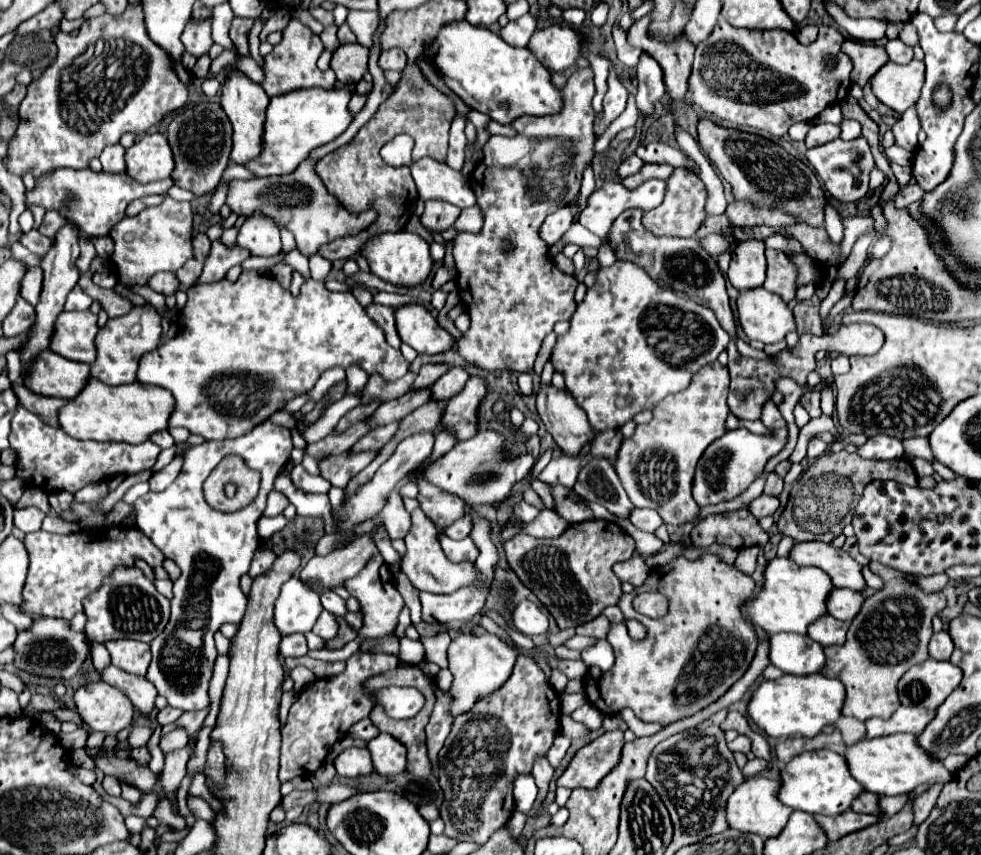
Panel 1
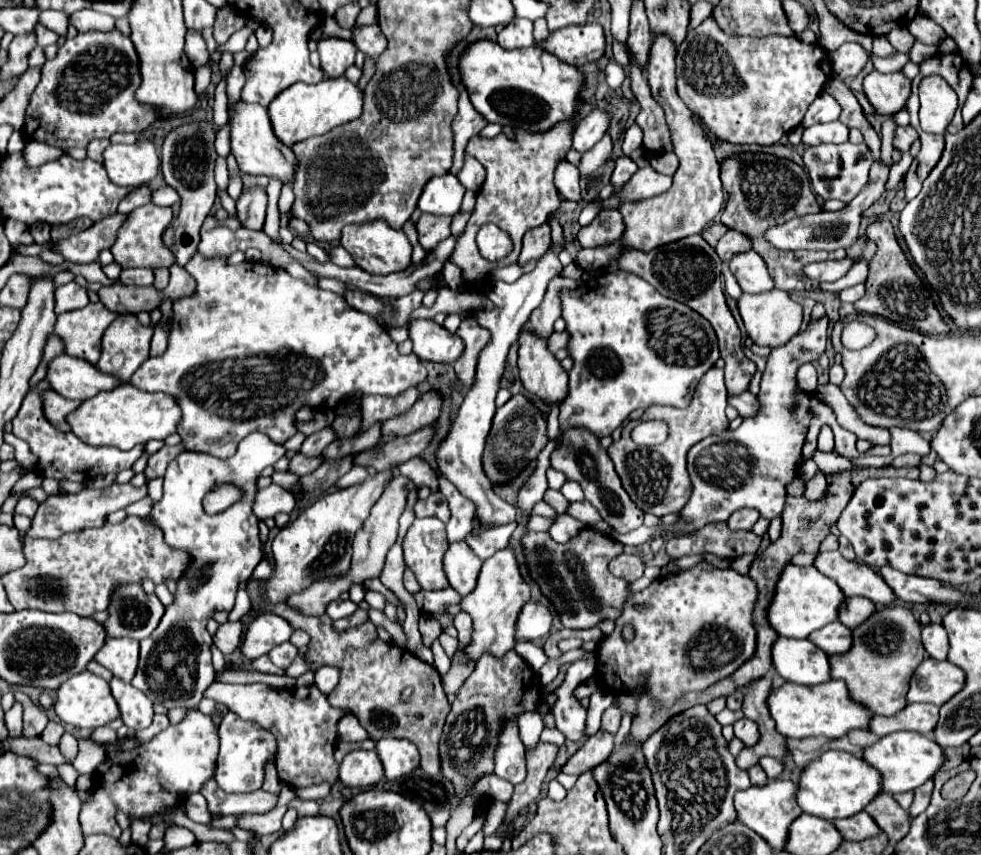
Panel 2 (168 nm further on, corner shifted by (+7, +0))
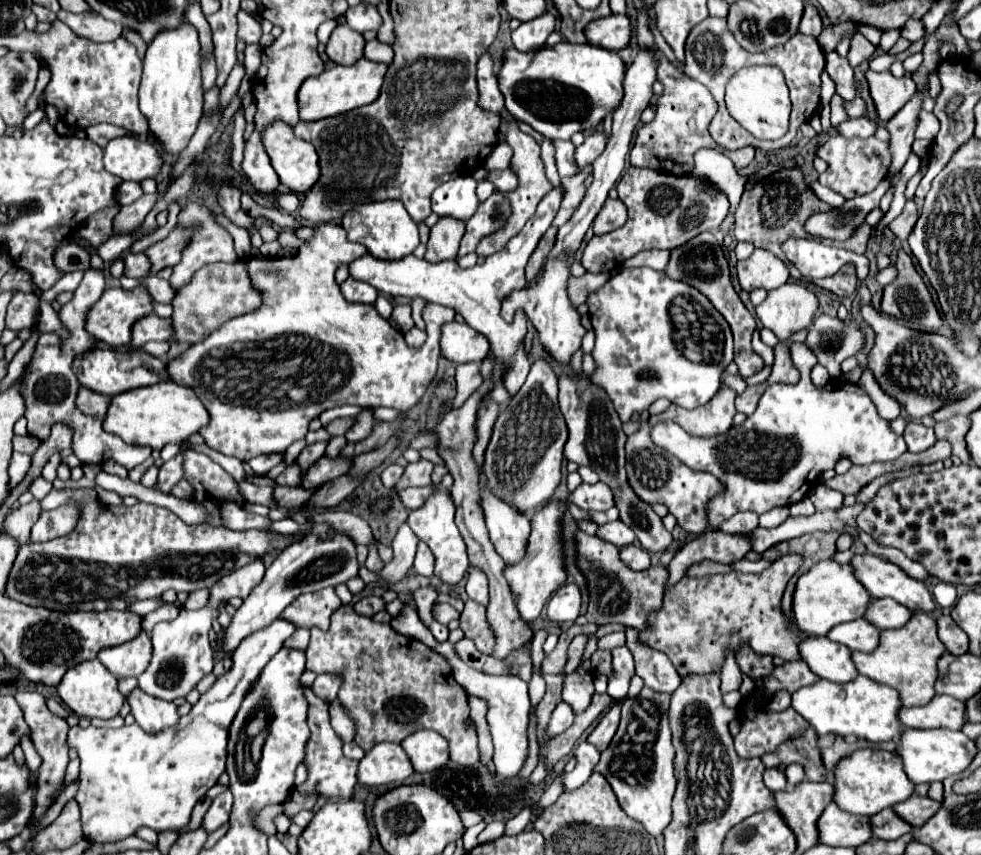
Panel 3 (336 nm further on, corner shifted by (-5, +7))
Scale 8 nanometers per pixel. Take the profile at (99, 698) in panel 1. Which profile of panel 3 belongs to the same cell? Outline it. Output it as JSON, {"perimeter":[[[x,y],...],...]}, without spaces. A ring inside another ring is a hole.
{"perimeter":[[[85,660],[65,672],[61,682],[57,684],[59,698],[77,714],[85,718],[113,718],[119,714],[123,706],[123,694],[117,690],[117,682],[111,676],[111,672],[99,662],[99,660]]]}

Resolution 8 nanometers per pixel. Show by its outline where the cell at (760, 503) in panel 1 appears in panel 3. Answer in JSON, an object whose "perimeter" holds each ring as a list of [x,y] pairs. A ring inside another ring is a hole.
{"perimeter":[[[737,512],[733,518],[725,520],[719,530],[725,534],[743,534],[759,526],[759,516],[753,512]]]}

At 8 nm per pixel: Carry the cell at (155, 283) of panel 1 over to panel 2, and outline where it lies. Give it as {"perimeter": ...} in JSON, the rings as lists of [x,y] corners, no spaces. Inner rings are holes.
{"perimeter":[[[123,269],[119,281],[123,285],[137,285],[137,287],[151,287],[155,275],[151,269]]]}

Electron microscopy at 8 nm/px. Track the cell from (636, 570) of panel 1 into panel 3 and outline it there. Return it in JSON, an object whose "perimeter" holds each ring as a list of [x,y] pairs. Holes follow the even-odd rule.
{"perimeter":[[[629,544],[625,548],[621,548],[621,560],[633,568],[633,570],[645,570],[651,566],[651,558],[649,558],[649,552],[643,550],[641,546],[637,544]]]}

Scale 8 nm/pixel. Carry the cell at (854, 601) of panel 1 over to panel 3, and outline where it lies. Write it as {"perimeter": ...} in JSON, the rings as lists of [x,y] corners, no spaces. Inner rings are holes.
{"perimeter":[[[891,598],[873,600],[871,606],[869,606],[869,612],[865,614],[865,618],[871,624],[875,624],[879,630],[901,628],[901,626],[905,626],[905,622],[909,622],[911,616],[913,616],[913,610],[909,612],[909,608],[897,604]]]}

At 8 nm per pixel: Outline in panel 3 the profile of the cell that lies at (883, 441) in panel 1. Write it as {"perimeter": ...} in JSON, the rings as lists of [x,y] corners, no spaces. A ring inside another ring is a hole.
{"perimeter":[[[805,342],[791,344],[791,358],[797,370],[801,372],[801,380],[797,384],[767,386],[765,394],[759,400],[755,414],[751,414],[741,426],[733,426],[725,434],[719,434],[713,438],[689,436],[675,422],[659,422],[651,430],[653,442],[661,446],[663,450],[667,450],[669,454],[673,454],[689,468],[709,472],[723,482],[735,480],[735,512],[751,510],[755,514],[763,514],[775,506],[789,506],[789,504],[803,500],[807,492],[813,488],[813,484],[819,480],[821,472],[835,468],[835,464],[841,458],[847,458],[853,464],[869,466],[873,462],[891,462],[907,450],[903,436],[897,436],[891,430],[889,420],[879,416],[869,394],[863,392],[857,384],[843,378],[843,380],[833,380],[823,388],[817,388],[811,382],[809,372],[815,366],[817,358],[805,346]]]}

